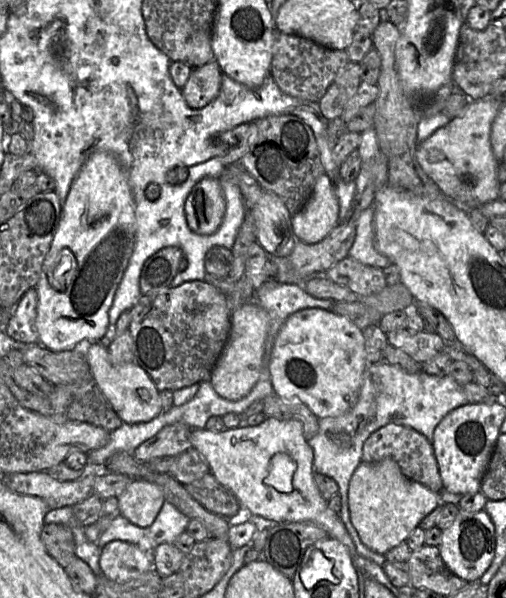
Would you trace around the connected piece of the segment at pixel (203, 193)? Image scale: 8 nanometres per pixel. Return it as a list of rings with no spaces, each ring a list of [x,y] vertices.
[[[206,177],[198,181],[185,201],[188,227],[199,235],[211,235],[220,226],[225,214],[225,199],[220,182]]]

